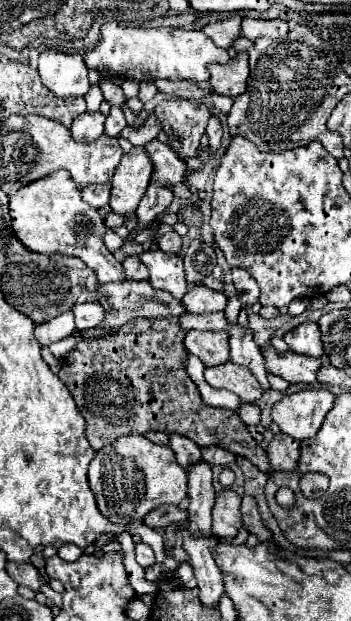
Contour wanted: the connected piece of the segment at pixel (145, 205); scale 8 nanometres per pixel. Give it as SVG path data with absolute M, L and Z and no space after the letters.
M152 140L144 148L154 164L154 174L144 194L144 200L136 210L136 220L138 220L136 228L124 238L124 244L134 242L136 234L144 226L148 226L160 212L168 208L168 204L174 198L174 188L184 182L184 176L188 170L188 164L180 160L168 144L162 144L160 140Z

